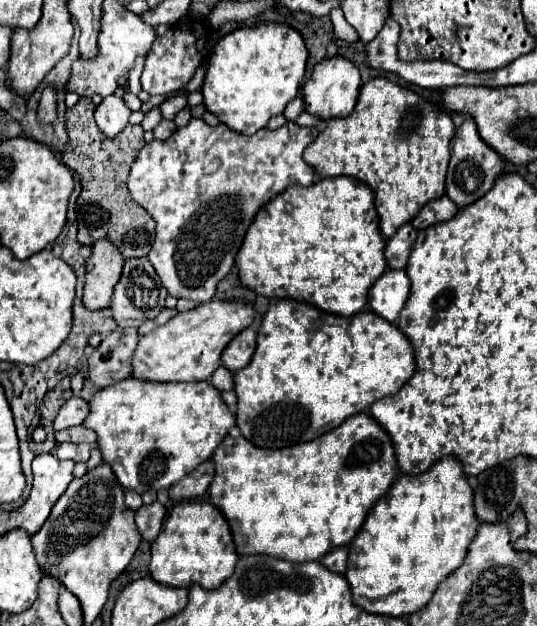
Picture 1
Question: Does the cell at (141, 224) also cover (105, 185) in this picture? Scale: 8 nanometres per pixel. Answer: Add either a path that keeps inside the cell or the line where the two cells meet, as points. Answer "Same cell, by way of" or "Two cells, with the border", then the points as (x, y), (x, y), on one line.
Same cell, by way of (119, 205)

